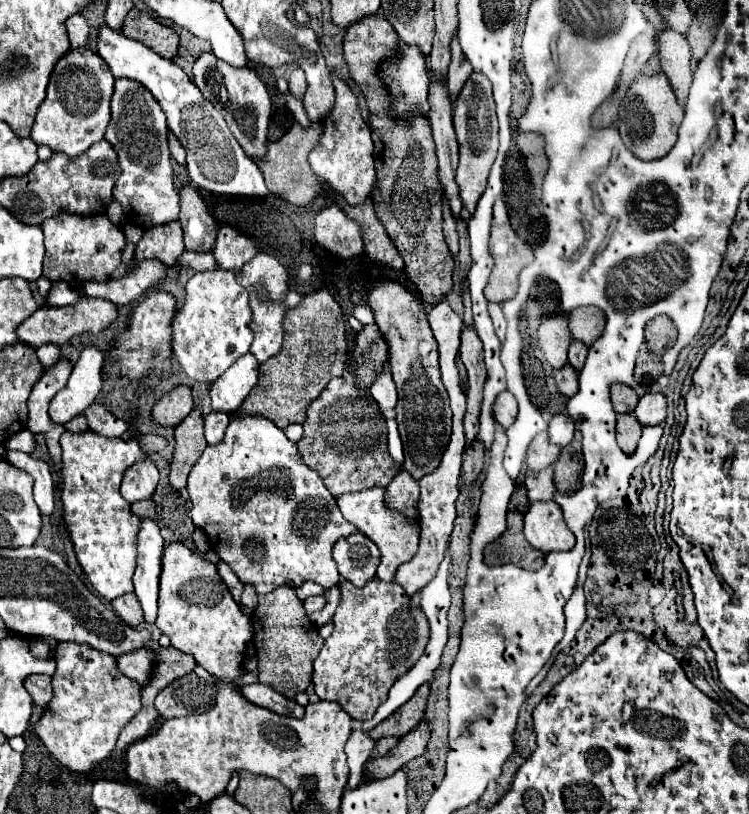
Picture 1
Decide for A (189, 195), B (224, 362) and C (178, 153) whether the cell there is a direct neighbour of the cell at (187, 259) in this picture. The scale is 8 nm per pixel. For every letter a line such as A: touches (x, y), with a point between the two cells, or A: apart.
A: touches (198, 251)
B: touches (206, 270)
C: apart

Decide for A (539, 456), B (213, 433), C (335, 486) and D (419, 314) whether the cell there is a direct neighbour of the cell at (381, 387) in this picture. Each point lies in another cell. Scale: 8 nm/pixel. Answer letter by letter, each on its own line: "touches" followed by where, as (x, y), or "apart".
A: apart
B: apart
C: touches (374, 401)
D: touches (395, 387)

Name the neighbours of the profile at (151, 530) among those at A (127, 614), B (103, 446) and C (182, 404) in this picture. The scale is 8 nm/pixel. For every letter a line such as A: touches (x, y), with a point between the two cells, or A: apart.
A: touches (140, 604)
B: touches (136, 554)
C: apart

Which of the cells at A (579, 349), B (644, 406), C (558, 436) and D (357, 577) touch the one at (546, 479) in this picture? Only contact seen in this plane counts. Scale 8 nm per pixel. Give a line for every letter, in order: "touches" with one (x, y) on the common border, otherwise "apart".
A: apart
B: apart
C: apart
D: apart

